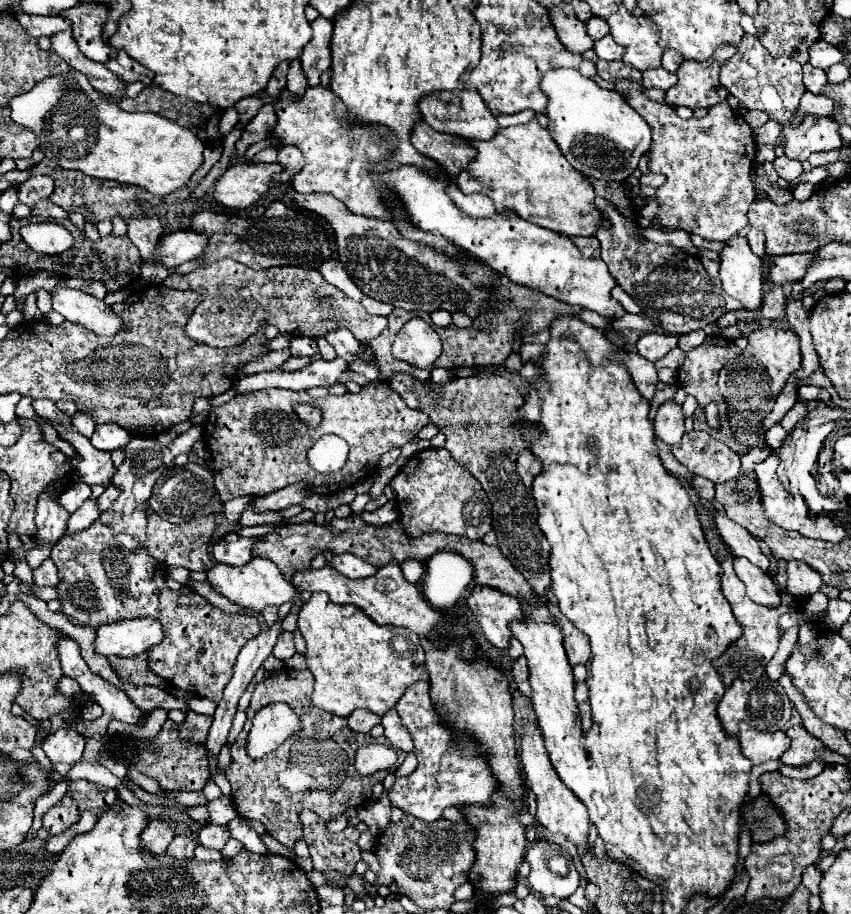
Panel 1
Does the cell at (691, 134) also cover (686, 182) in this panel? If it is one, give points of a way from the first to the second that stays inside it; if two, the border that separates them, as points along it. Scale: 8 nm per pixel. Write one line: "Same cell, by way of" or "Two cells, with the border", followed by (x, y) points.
Same cell, by way of (687, 177)

